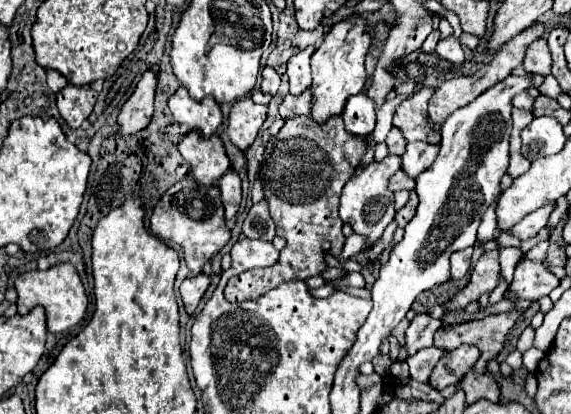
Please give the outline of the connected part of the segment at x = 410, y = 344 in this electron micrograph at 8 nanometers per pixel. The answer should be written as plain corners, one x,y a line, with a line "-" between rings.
417,314
413,318
413,322
409,324
409,328
405,330
405,344
403,346
407,348
407,354
413,356
421,348
433,346
433,336
439,326
441,326
439,320
433,320
427,314

